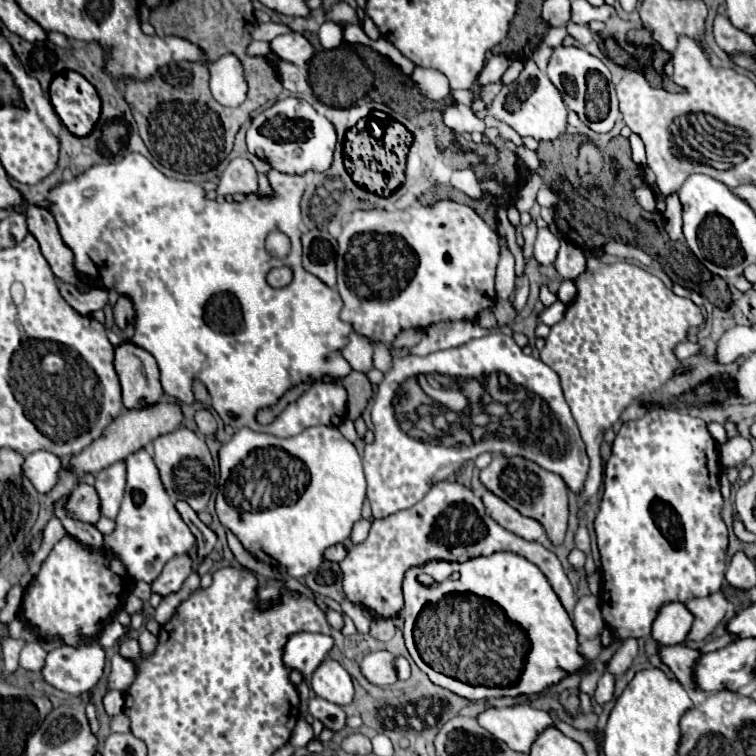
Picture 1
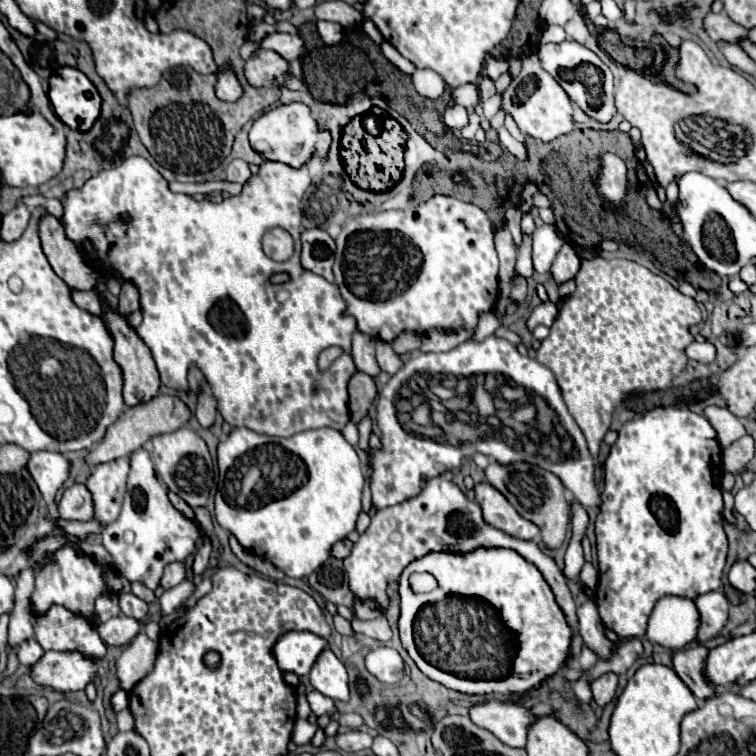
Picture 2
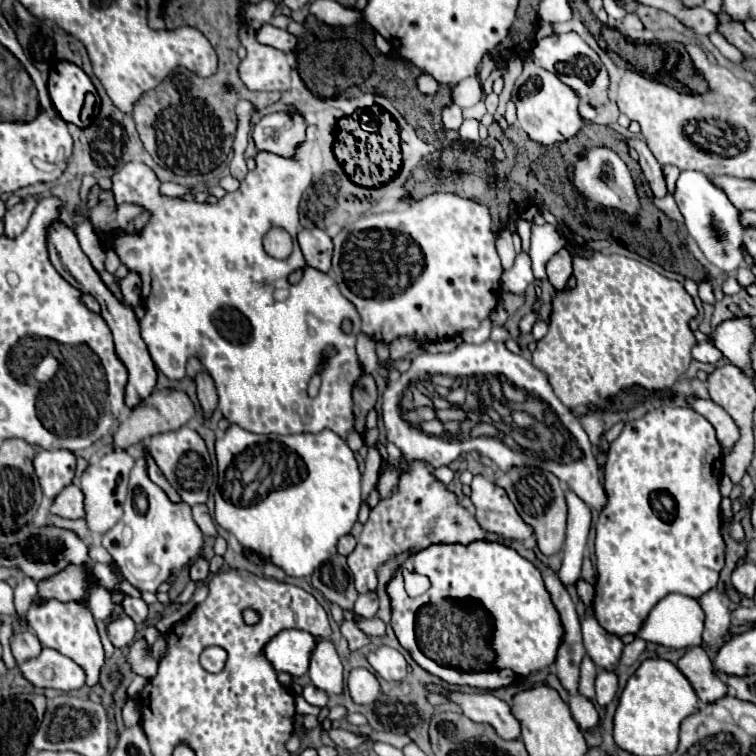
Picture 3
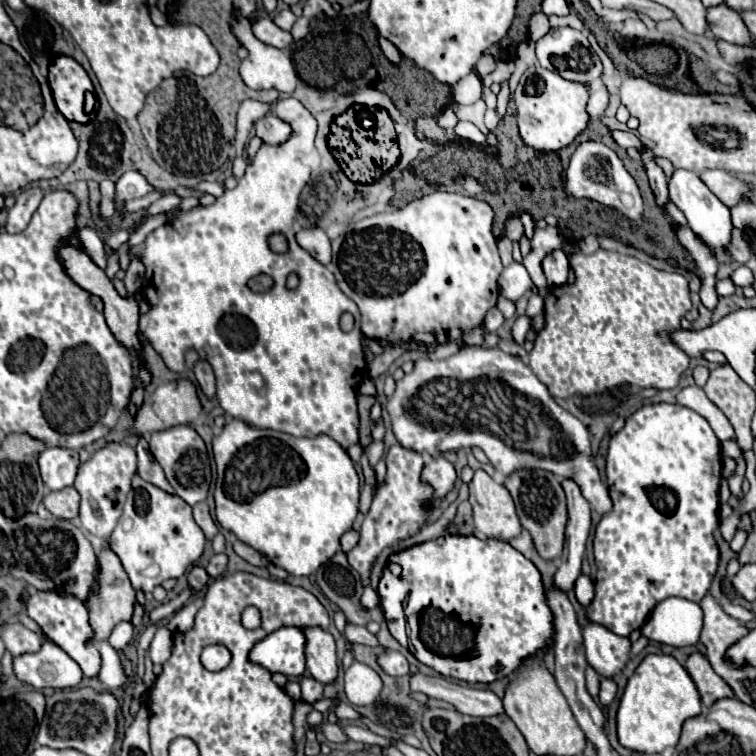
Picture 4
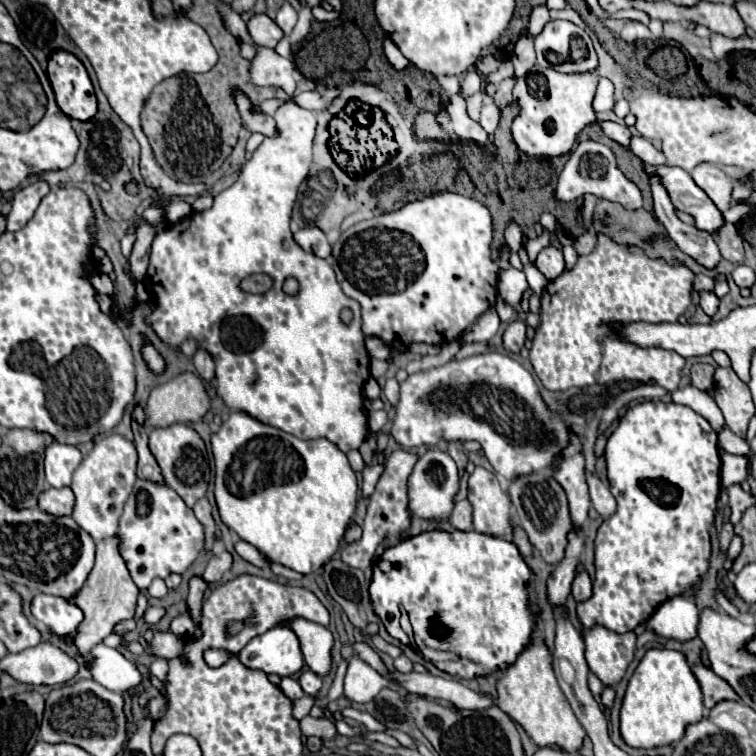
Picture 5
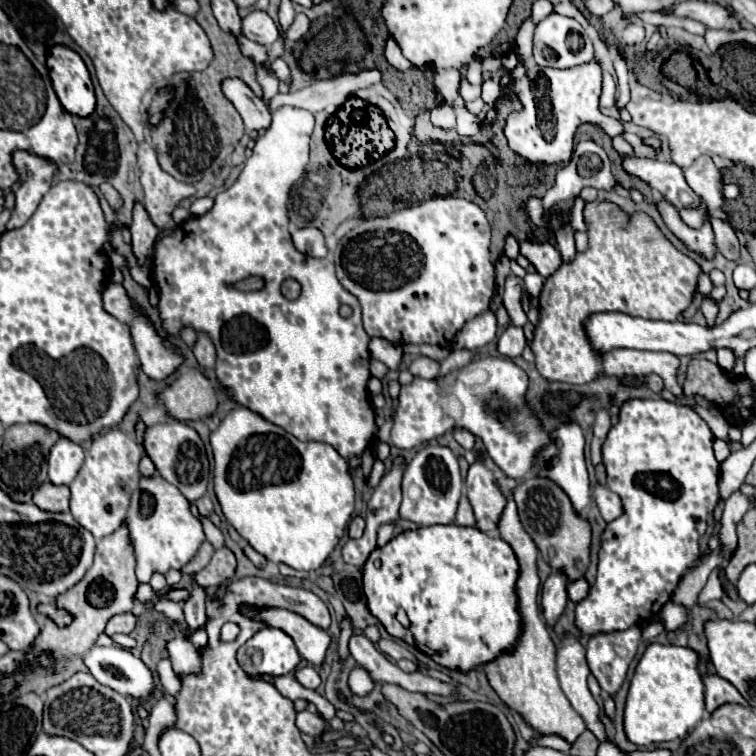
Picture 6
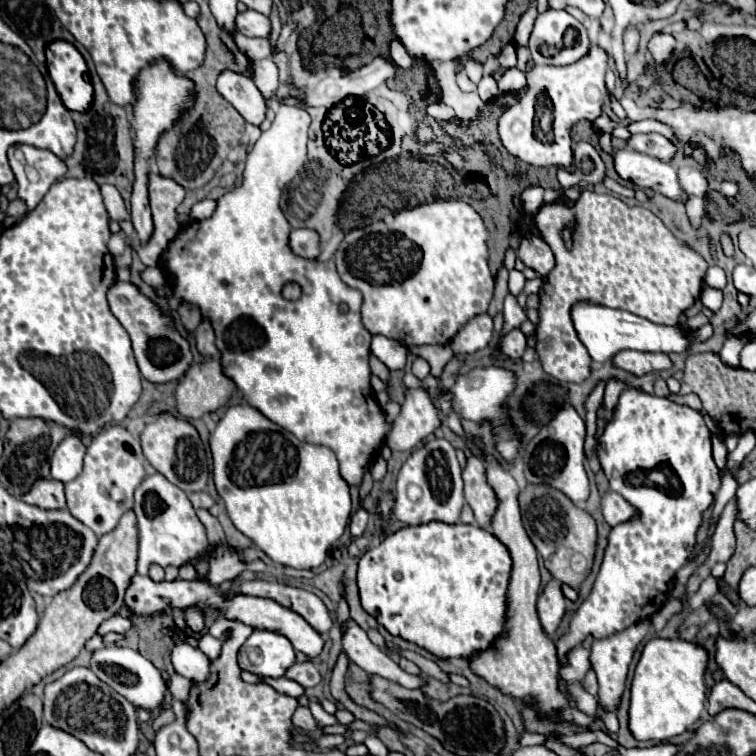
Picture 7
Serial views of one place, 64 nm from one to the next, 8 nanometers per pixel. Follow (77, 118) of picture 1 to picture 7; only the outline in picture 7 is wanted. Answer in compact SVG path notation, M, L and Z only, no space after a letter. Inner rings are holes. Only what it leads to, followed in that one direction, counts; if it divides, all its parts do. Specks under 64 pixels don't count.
M56 40L46 48L46 66L64 106L72 112L86 112L94 90L82 54L72 44Z

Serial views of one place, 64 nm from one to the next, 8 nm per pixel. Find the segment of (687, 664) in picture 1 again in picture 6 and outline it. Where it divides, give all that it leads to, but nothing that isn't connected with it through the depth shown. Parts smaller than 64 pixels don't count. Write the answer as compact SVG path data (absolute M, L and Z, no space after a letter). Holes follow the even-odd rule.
M704 674L704 696L706 696L706 710L714 712L718 706L734 702L746 706L746 700L740 696L740 692L718 674Z

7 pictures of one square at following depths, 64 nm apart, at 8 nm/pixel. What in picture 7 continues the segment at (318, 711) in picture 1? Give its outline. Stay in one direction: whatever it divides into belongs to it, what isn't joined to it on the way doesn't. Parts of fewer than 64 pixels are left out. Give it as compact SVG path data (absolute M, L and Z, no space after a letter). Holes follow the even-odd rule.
M308 660L308 662L296 662L292 668L288 668L286 678L296 680L298 684L302 684L304 688L312 688L316 684L320 684L320 672L316 670L316 666Z

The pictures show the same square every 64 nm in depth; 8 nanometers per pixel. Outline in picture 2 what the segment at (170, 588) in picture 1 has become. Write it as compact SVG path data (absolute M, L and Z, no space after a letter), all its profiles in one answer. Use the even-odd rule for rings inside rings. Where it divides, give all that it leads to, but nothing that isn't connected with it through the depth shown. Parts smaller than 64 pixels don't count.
M172 562L172 564L168 564L166 570L164 570L164 576L162 576L162 580L160 580L160 586L162 586L164 590L170 590L170 588L174 588L178 582L182 582L184 578L186 578L186 566L184 566L184 562Z

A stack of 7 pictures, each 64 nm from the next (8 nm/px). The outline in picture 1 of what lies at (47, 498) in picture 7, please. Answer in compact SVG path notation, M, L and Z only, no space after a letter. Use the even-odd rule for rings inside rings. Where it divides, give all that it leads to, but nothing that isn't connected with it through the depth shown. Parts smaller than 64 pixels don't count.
M78 484L72 490L68 500L68 516L88 524L96 524L100 520L100 498L94 486Z

